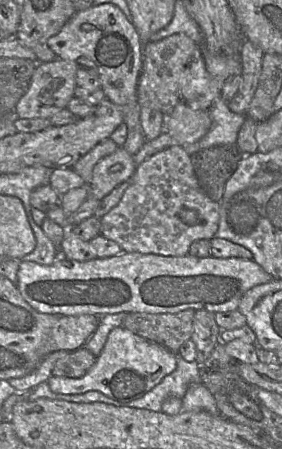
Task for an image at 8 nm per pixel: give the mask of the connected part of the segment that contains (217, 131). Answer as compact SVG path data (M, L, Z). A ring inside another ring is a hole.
M221 95L213 101L208 110L212 121L210 129L197 142L184 146L189 155L213 145L236 143L238 132L247 117L232 112L228 103L221 98Z

